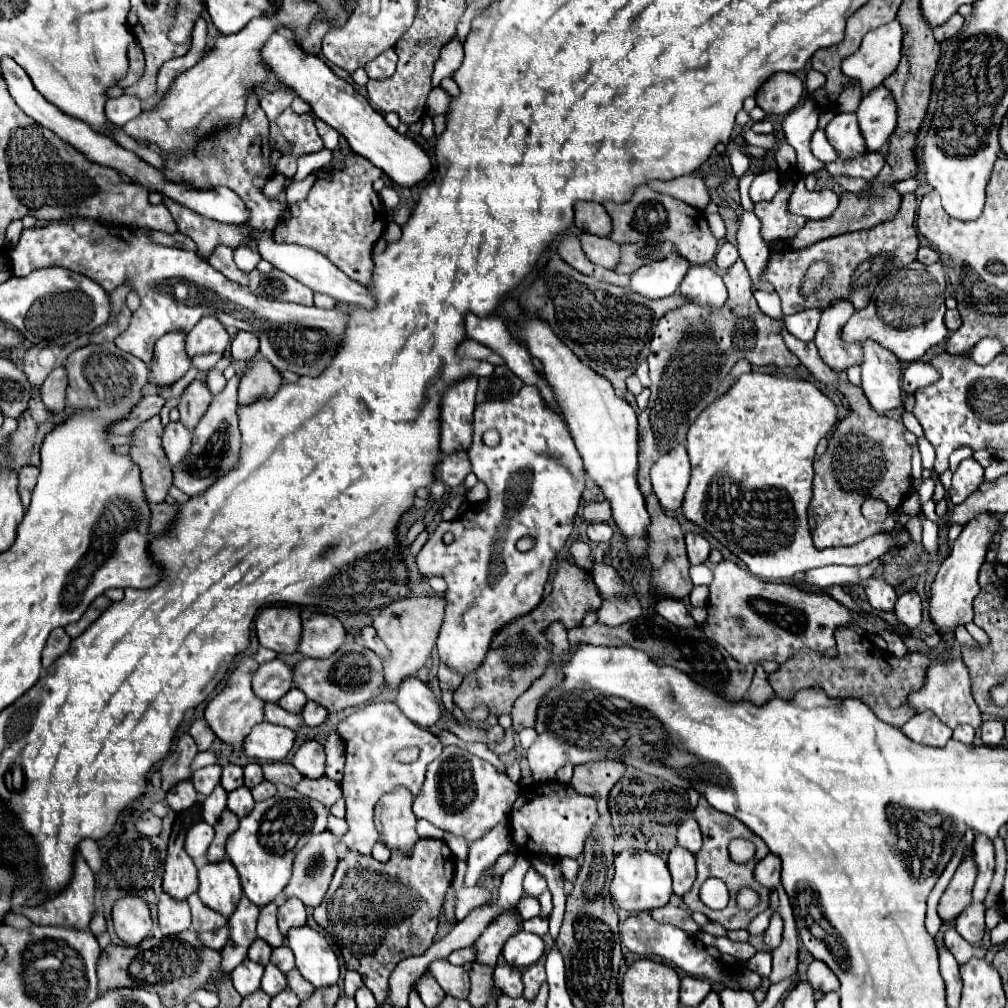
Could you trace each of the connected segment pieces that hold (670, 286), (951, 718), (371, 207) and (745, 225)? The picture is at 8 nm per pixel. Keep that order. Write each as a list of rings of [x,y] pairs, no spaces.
[[[671,255],[663,261],[649,263],[631,275],[631,291],[647,299],[663,299],[677,291],[689,269],[687,259],[681,255]]]
[[[951,659],[951,661],[933,661],[931,667],[927,669],[927,679],[921,691],[909,695],[909,705],[915,707],[917,713],[929,709],[933,711],[947,727],[955,729],[961,723],[969,723],[971,727],[979,727],[983,723],[981,711],[977,703],[973,701],[971,695],[971,677],[969,669],[961,659]]]
[[[349,155],[343,159],[343,163],[345,169],[337,171],[331,181],[317,179],[305,201],[287,207],[281,223],[273,231],[273,237],[279,243],[313,247],[351,279],[365,285],[371,281],[373,271],[371,251],[377,239],[383,235],[387,219],[387,211],[371,187],[373,181],[383,175],[383,171],[359,155]]]
[[[743,211],[743,217],[739,221],[739,233],[737,233],[737,249],[739,257],[745,261],[745,267],[753,279],[761,287],[761,291],[773,291],[773,287],[759,277],[763,275],[769,259],[769,245],[761,237],[761,223],[755,213]]]

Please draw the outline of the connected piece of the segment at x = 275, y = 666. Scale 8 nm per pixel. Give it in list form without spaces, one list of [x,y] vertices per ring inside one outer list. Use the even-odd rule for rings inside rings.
[[[281,659],[263,663],[253,677],[253,691],[263,701],[271,703],[279,701],[291,687],[293,687],[293,669]]]

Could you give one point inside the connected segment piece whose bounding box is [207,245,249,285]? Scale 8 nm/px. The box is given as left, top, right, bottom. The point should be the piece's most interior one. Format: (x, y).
(222, 258)

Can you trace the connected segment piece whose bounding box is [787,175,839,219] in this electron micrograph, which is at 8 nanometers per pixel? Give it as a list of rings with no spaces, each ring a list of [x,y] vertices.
[[[799,175],[799,183],[795,183],[795,191],[789,199],[789,211],[793,215],[801,215],[807,219],[827,219],[837,209],[839,197],[833,191],[807,191],[805,177]]]

